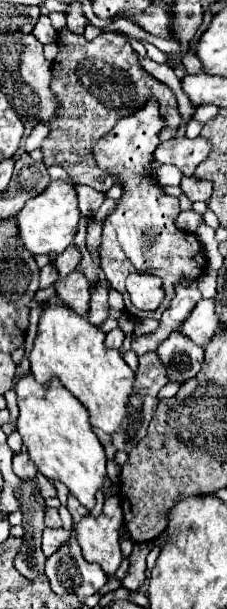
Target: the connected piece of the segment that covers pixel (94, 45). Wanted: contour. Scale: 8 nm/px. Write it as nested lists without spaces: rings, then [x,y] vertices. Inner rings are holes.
[[[66,26],[58,32],[56,38],[58,54],[52,66],[52,92],[56,92],[62,106],[58,120],[52,122],[50,134],[42,144],[44,164],[62,166],[76,184],[92,186],[100,192],[110,190],[118,182],[114,174],[100,170],[92,158],[92,146],[108,134],[120,118],[134,114],[150,98],[160,104],[160,118],[164,118],[166,128],[180,126],[180,114],[176,106],[174,92],[154,76],[150,76],[140,60],[136,50],[126,38],[114,32],[102,32],[98,38],[88,42],[82,34],[72,34]]]

